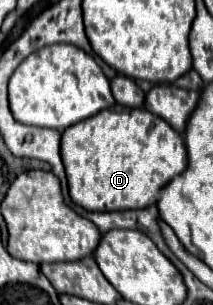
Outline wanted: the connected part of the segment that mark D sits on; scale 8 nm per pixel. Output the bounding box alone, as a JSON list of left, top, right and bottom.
[60,104,186,210]

